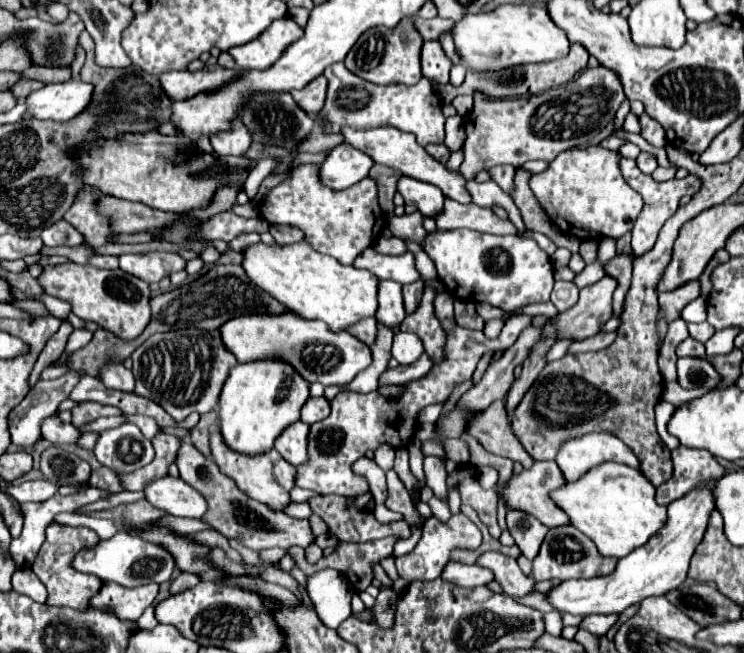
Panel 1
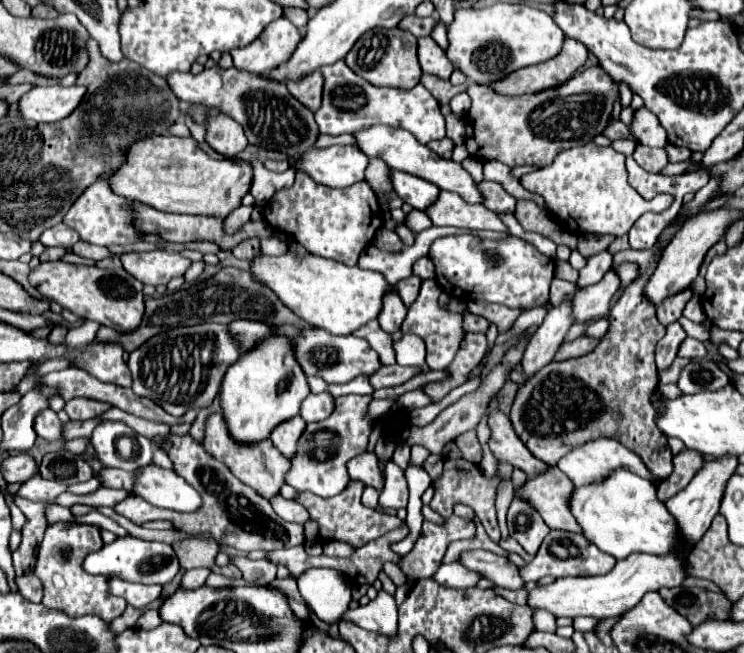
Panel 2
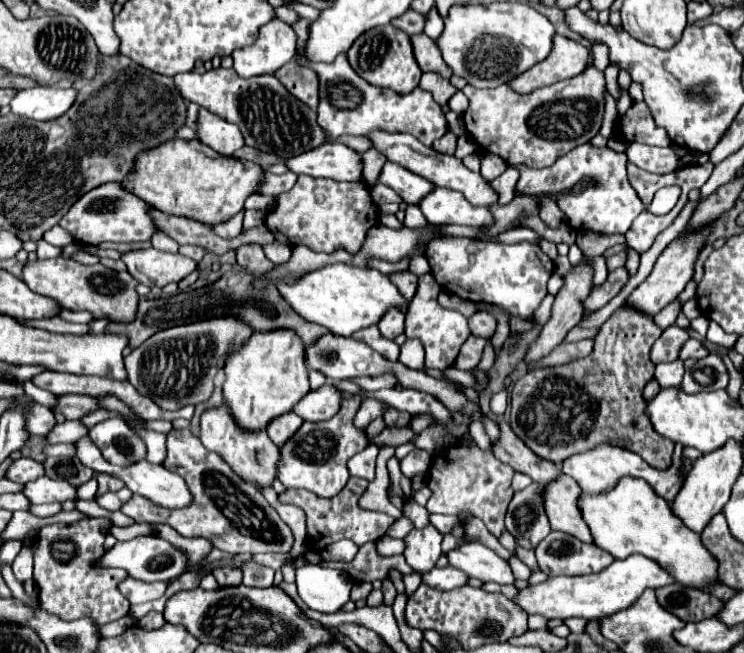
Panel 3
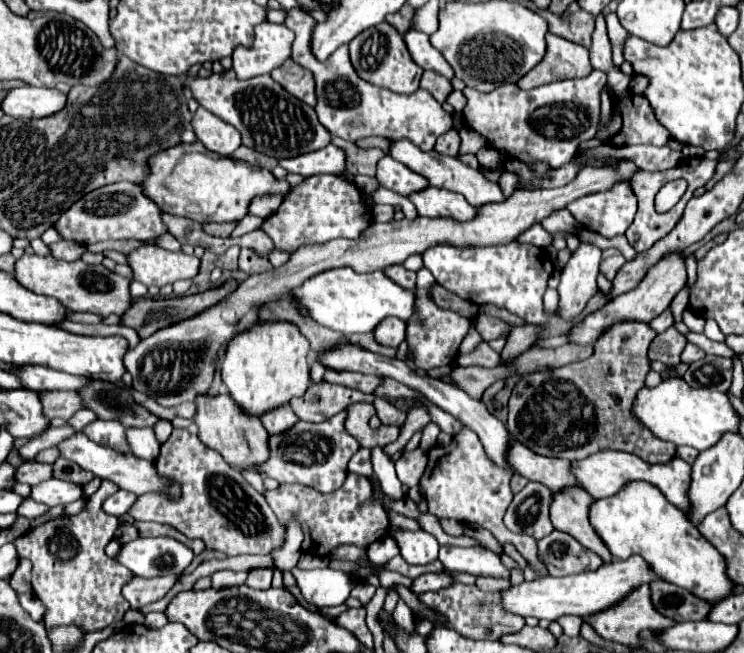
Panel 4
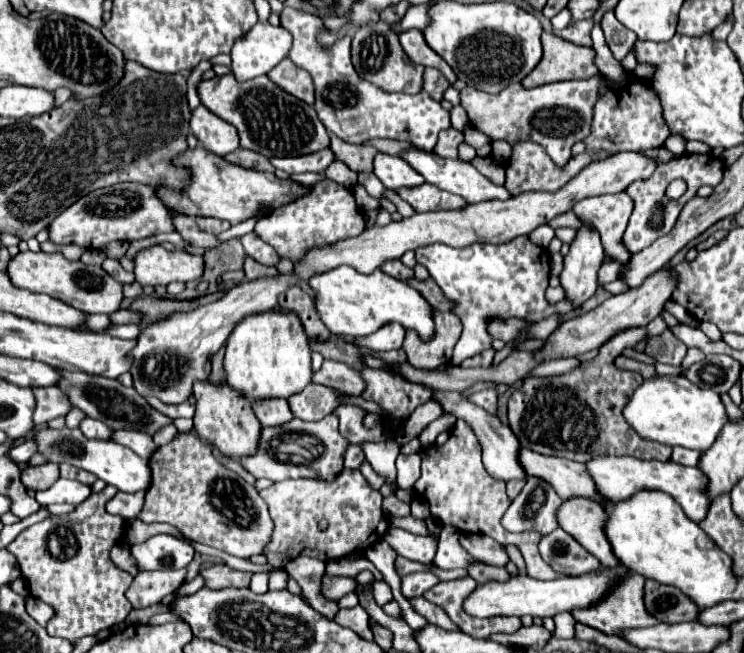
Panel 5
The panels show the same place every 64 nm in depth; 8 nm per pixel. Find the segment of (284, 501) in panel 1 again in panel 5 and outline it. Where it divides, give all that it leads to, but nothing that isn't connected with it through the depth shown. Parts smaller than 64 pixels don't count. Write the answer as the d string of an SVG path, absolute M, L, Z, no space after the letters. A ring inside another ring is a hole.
M196 382L194 398L196 398L194 430L200 440L208 442L220 454L234 460L256 454L262 426L254 416L252 406L248 406L248 402L244 402L244 398L236 394L236 390L228 390L228 386L212 386L210 382Z

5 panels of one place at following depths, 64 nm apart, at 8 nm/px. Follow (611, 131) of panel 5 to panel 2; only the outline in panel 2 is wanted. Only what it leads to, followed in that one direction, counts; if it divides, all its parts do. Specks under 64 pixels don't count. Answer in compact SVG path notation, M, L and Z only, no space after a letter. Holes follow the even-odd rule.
M640 108L634 112L634 122L630 126L634 136L652 148L664 148L668 144L666 140L666 130L662 128L660 120L646 108Z

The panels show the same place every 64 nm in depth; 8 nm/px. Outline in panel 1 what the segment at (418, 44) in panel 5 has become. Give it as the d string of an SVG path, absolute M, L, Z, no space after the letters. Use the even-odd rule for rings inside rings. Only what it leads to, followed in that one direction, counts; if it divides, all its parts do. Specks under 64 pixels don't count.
M424 42L424 46L422 46L422 74L436 84L448 84L450 68L452 68L452 62L446 58L440 42Z

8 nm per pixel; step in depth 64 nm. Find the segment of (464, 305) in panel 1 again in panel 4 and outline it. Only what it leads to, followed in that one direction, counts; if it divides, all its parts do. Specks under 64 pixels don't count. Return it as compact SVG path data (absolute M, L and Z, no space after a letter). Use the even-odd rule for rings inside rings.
M480 312L480 314L476 316L474 328L478 330L478 334L480 334L486 342L490 342L490 340L494 340L494 338L510 332L510 328L508 328L506 322L502 322L500 318L488 316L488 314L484 314L484 312Z

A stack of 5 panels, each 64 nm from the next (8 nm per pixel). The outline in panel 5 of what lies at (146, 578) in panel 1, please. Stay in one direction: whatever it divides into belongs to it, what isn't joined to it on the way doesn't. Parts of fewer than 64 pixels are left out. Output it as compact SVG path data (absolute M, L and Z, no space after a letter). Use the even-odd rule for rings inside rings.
M158 534L142 544L130 546L130 556L136 562L136 568L142 572L186 568L194 556L194 548L170 534Z

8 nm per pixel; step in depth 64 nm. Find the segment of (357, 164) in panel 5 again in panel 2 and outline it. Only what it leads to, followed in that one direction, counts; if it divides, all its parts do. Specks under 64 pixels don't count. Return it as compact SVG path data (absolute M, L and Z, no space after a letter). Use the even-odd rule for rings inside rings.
M372 158L366 170L366 182L376 190L376 194L390 194L392 182L390 182L390 168L380 162L380 158Z

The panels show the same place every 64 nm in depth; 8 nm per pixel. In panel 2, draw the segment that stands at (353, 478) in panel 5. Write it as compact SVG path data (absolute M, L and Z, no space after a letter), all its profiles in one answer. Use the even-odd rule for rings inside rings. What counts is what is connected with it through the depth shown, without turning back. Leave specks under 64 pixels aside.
M354 480L354 482L350 482L350 486L342 494L332 496L332 498L320 498L316 494L300 492L298 502L302 502L308 508L310 518L320 524L320 536L318 536L318 540L322 540L322 542L326 542L326 540L340 540L340 542L346 542L346 544L350 544L350 546L356 548L356 546L364 546L370 540L376 540L376 538L384 536L386 532L396 530L396 528L400 528L404 524L398 516L378 514L376 510L364 508L360 504L362 490L364 490L364 484L358 482L358 480Z

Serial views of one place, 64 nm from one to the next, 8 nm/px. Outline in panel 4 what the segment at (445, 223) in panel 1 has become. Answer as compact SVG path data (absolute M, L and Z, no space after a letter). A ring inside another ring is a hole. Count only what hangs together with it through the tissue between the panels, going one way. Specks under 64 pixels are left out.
M428 186L420 194L412 194L410 200L418 208L418 214L426 218L452 218L458 222L468 222L478 214L478 210L470 206L462 194L436 190L434 186Z

